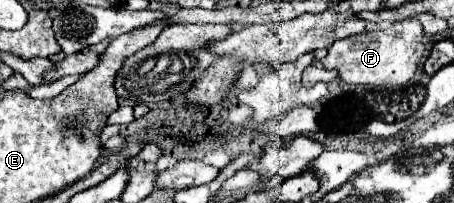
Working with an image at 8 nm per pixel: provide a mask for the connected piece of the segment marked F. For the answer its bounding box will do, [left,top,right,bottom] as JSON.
[322,18,424,90]

